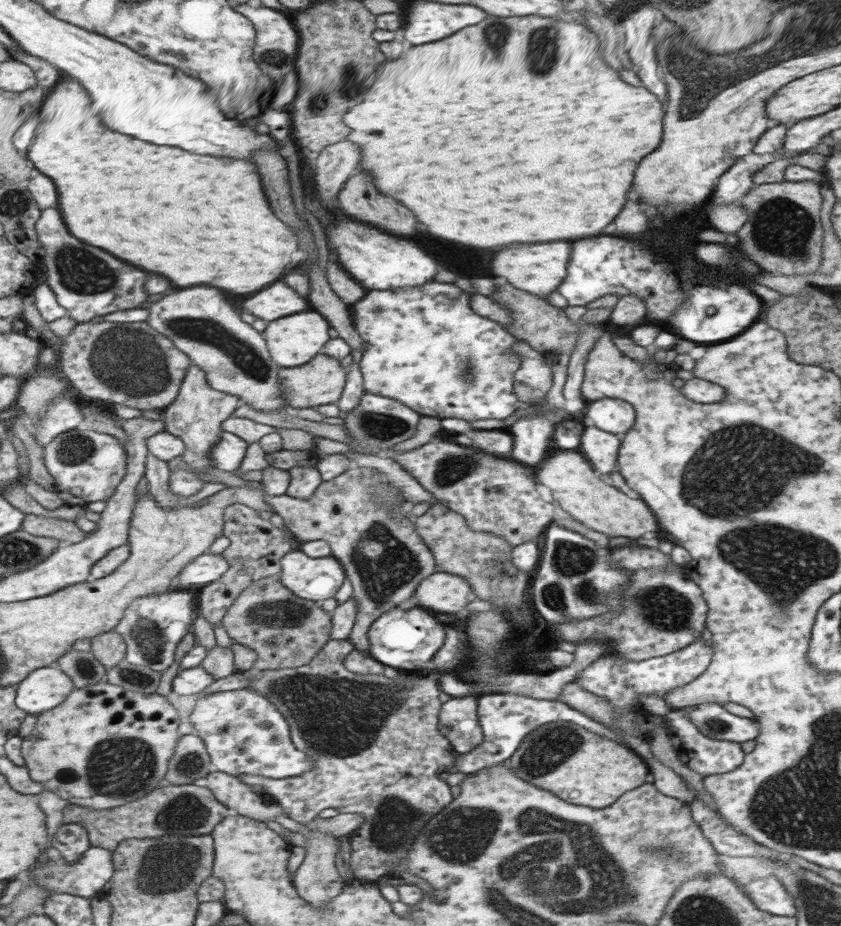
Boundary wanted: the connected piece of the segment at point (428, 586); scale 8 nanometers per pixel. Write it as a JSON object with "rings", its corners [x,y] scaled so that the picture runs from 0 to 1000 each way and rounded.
{"rings":[[[526,617],[507,623],[495,643],[501,657],[528,663],[545,661],[566,644],[556,625]]]}

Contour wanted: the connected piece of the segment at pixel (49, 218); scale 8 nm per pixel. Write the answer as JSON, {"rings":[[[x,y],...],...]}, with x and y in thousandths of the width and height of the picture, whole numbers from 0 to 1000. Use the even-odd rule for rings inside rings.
{"rings":[[[71,225],[52,227],[44,247],[49,262],[56,270],[52,284],[57,287],[56,307],[63,310],[70,326],[94,349],[145,335],[166,333],[169,328],[181,324],[183,317],[174,313],[178,296],[159,289],[157,285],[133,276],[126,270],[107,266],[95,257],[86,255]]]}

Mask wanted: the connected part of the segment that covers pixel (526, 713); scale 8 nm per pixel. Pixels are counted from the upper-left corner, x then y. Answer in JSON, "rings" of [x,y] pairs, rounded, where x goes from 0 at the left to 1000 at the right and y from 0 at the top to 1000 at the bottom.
{"rings":[[[573,749],[567,758],[571,760],[567,771],[571,773],[574,801],[571,802],[561,812],[549,814],[545,819],[545,825],[534,834],[558,836],[568,835],[573,832],[586,830],[587,827],[595,827],[597,822],[604,822],[615,810],[620,807],[620,802],[624,797],[642,784],[652,781],[678,780],[687,784],[696,785],[706,793],[713,793],[721,798],[728,798],[732,802],[747,806],[744,799],[740,795],[730,792],[728,788],[718,785],[716,781],[703,776],[700,772],[696,772],[688,767],[683,767],[673,759],[666,756],[649,756],[630,754],[625,751],[615,749]]]}

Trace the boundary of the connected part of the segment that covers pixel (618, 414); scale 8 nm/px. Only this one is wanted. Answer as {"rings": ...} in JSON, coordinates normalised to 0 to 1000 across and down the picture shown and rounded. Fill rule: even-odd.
{"rings":[[[716,430],[716,432],[698,434],[696,436],[699,437],[699,441],[697,441],[693,460],[710,460],[713,464],[725,465],[728,469],[735,470],[744,468],[756,458],[756,443],[747,434],[742,434],[742,432]]]}

